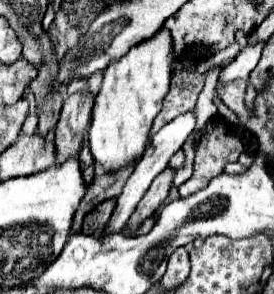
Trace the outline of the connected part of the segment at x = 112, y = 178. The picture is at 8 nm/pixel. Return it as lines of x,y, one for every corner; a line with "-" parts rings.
133,163
133,165
129,165
129,167
119,170
117,173
105,173
101,176
96,176
79,204
69,235
80,232
85,215
97,204
105,199
117,198
121,194
136,164

